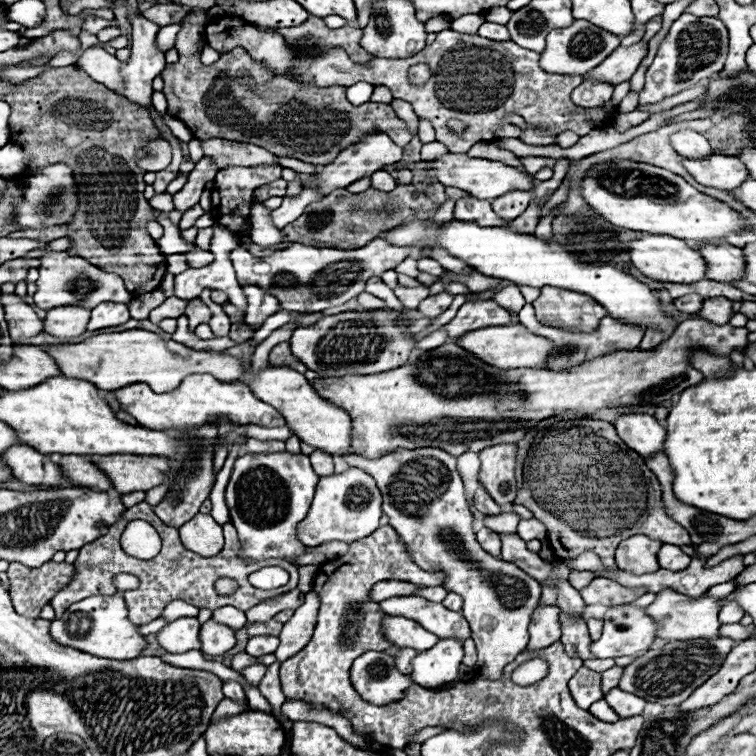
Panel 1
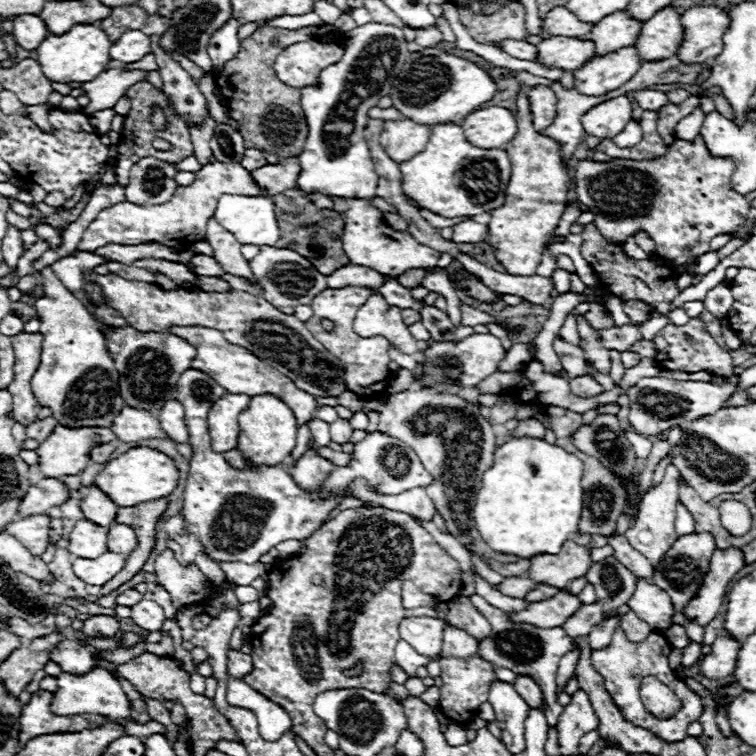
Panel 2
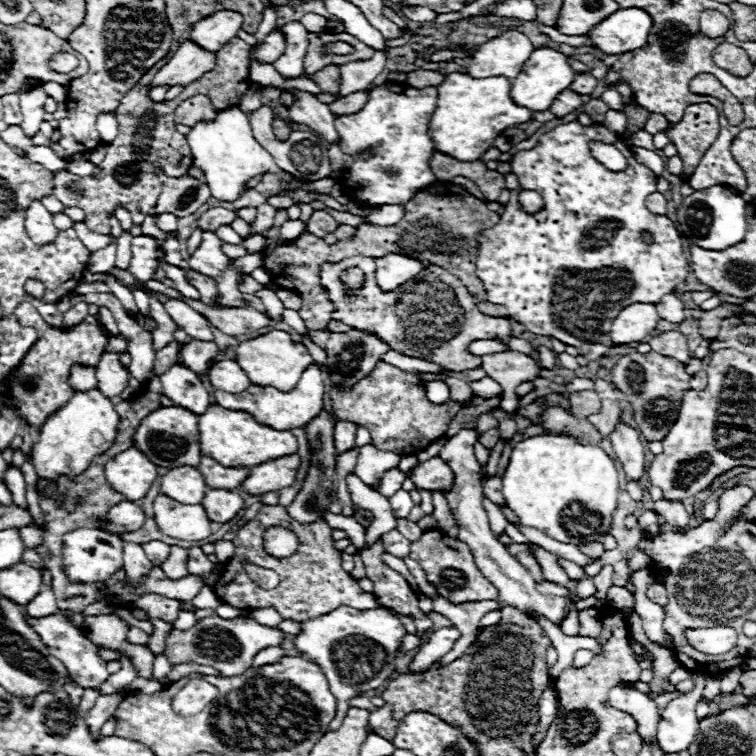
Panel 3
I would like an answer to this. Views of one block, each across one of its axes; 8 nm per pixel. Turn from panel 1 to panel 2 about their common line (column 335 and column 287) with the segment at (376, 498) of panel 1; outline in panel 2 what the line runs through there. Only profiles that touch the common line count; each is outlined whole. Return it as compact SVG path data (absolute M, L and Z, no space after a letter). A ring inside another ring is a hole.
M186 370L180 378L180 382L176 384L176 388L172 390L172 396L184 404L186 408L186 422L188 422L188 430L190 430L190 440L188 444L192 446L194 454L190 458L190 472L188 472L188 480L186 480L186 490L184 490L184 520L188 522L186 532L188 534L196 534L204 552L216 560L216 562L246 562L246 564L256 564L260 562L260 556L264 556L270 548L274 548L280 542L286 540L306 540L308 536L312 536L316 532L316 528L326 520L326 516L330 514L330 510L338 504L336 496L332 496L326 502L318 502L312 496L308 496L306 492L302 492L296 482L292 480L292 476L288 472L284 472L278 466L260 466L260 468L244 468L244 470L236 470L232 468L222 454L214 452L210 448L208 442L208 424L206 424L206 412L212 406L212 400L222 398L226 394L226 390L216 384L216 380L212 380L208 374L200 372L200 370Z

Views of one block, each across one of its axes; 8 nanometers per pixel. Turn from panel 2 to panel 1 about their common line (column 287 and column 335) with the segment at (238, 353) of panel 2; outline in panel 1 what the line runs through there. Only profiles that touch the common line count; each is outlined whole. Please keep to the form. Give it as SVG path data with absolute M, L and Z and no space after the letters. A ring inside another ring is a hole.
M688 318L678 328L676 334L672 334L668 340L660 342L656 350L632 350L632 352L616 352L604 358L596 358L592 362L584 362L584 366L576 366L576 370L568 372L552 372L552 370L532 370L532 368L516 368L516 370L498 370L470 352L462 350L456 344L444 344L440 348L422 352L422 358L386 370L378 374L346 374L342 378L314 378L312 386L316 386L316 392L320 392L322 398L328 398L330 402L336 402L336 406L348 410L352 418L352 428L356 438L352 440L354 452L368 456L368 458L380 458L384 454L390 454L398 448L424 448L434 446L442 448L448 454L460 456L468 450L480 452L488 446L496 446L500 442L514 442L512 432L528 430L538 420L546 420L552 416L558 416L562 412L580 412L584 416L590 416L602 408L620 408L630 404L660 404L664 400L670 400L672 394L680 394L684 388L694 386L700 382L702 374L688 366L688 346L700 344L706 350L712 350L714 354L730 354L732 350L744 352L748 340L746 340L746 328L734 328L730 324L716 326L708 320L700 318Z

